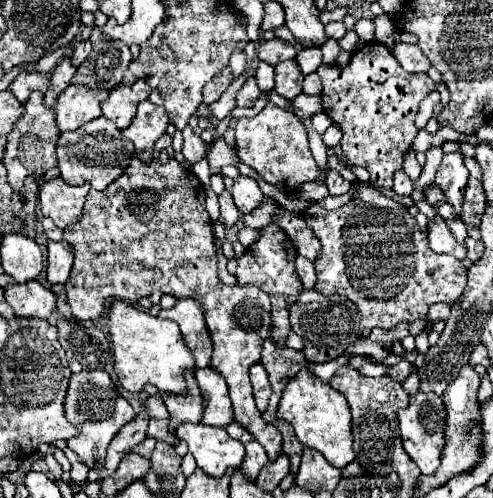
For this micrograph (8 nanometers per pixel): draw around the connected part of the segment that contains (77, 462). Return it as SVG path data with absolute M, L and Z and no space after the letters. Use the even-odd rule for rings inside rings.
M69 448L65 450L65 454L67 454L69 462L71 462L71 480L75 480L75 482L83 482L83 480L87 478L89 468L87 468L87 466L81 462L81 458L79 458L75 452L71 452Z

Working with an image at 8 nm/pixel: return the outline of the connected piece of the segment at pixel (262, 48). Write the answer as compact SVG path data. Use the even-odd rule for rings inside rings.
M271 38L271 40L265 40L257 46L257 56L259 56L259 60L275 66L279 62L295 58L297 52L295 52L293 44L281 40L281 38Z

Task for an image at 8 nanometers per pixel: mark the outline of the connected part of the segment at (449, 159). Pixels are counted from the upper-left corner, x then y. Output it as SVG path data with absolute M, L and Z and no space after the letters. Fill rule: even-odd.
M459 152L445 154L435 174L435 184L447 194L447 202L453 204L457 216L461 214L461 202L463 202L463 192L467 186L467 176L469 176L469 170L465 168L463 154Z

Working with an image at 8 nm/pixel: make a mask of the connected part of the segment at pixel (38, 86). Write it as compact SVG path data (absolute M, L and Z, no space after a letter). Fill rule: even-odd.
M19 72L19 76L9 84L9 90L13 92L13 96L25 104L29 94L33 90L41 90L45 92L49 88L49 76L47 74L37 74L37 72Z

